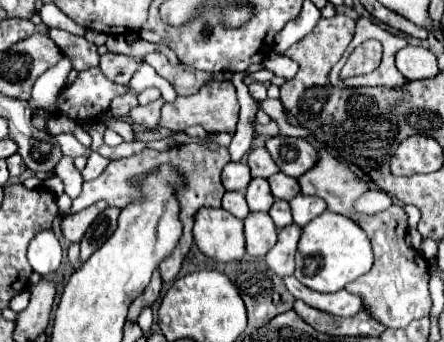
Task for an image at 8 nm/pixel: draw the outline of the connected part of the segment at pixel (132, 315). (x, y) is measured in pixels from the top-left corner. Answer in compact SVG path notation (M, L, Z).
M156 269L156 271L152 273L150 285L148 285L148 287L146 287L146 289L132 301L132 305L129 307L127 320L136 321L140 309L146 307L146 305L152 305L152 303L156 301L156 297L160 295L160 287L162 287L162 279L160 279L160 271Z

